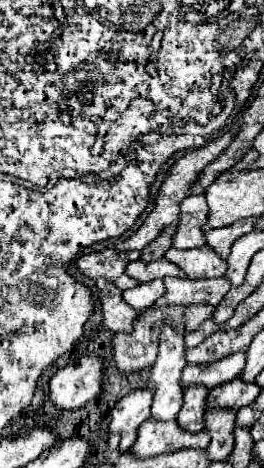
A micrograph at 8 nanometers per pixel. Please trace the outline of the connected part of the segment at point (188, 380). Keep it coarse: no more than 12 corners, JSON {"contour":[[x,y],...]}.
{"contour":[[238,352],[208,366],[186,366],[184,388],[212,390],[242,372],[246,354]]}

